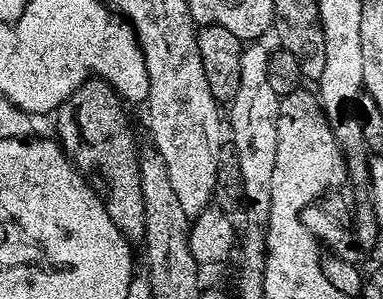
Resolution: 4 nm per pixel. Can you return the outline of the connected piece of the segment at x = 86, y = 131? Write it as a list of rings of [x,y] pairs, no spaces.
[[[91,79],[70,95],[56,110],[58,134],[56,140],[62,146],[71,163],[94,188],[104,203],[112,223],[127,239],[141,238],[145,231],[144,195],[141,194],[139,142],[134,142],[130,121],[126,118],[122,99],[107,81]]]

